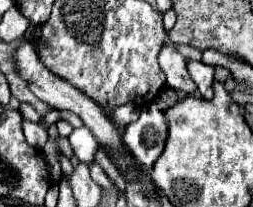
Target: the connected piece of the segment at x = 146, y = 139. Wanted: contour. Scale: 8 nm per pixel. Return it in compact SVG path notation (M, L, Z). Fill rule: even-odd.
M153 103L141 111L135 123L123 129L123 141L135 159L149 171L157 157L161 155L167 139L167 127L161 109Z

